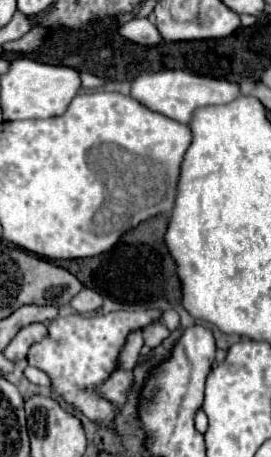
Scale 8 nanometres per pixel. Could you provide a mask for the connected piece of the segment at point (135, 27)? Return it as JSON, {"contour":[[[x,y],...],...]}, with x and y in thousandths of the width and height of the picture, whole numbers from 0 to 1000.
{"contour":[[[542,37],[528,42],[483,42],[476,50],[461,50],[454,59],[439,59],[439,72],[476,85],[476,90],[498,90],[498,94],[520,94],[520,98],[579,98],[594,85],[572,50]]]}

